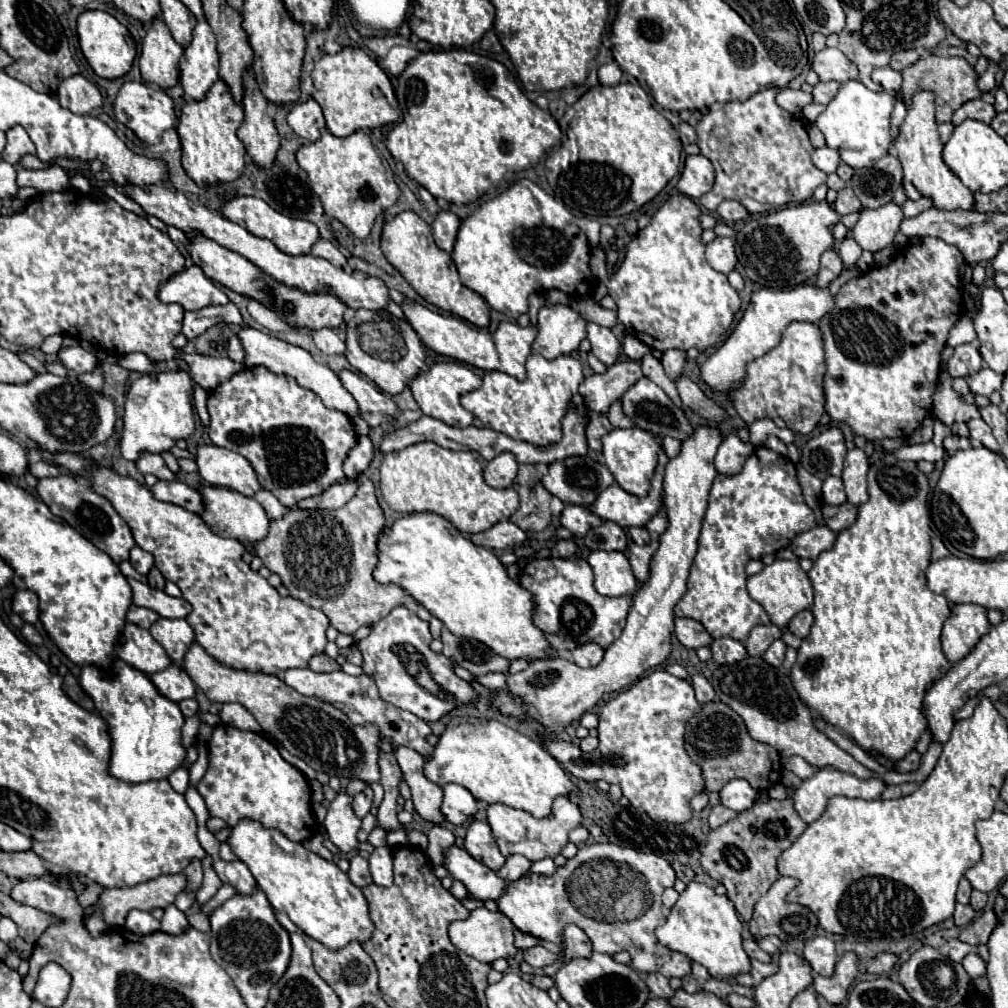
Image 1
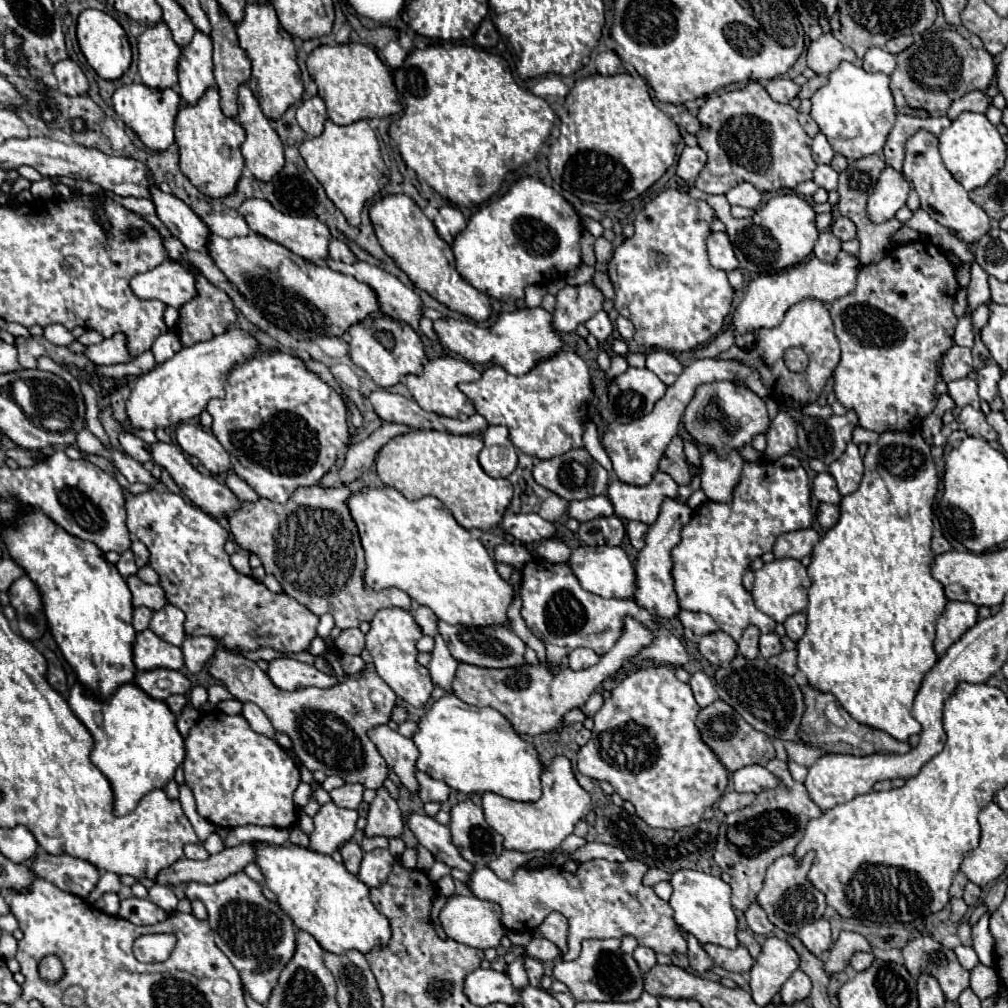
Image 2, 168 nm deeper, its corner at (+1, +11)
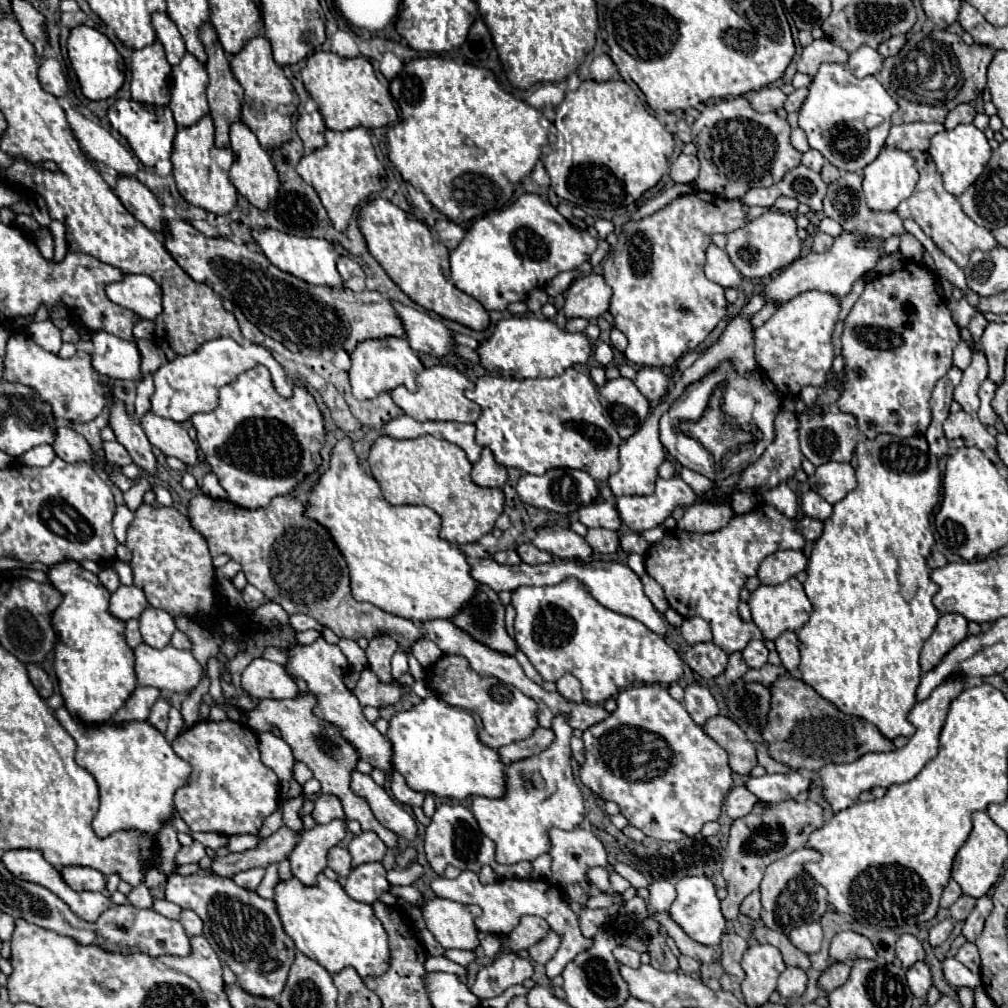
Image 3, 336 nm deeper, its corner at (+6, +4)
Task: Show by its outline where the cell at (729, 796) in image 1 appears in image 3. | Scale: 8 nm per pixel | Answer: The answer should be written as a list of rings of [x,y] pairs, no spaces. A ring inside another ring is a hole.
[[[789,771],[789,773],[777,773],[777,775],[751,777],[745,785],[761,801],[777,803],[777,801],[793,799],[803,791],[807,793],[813,787],[813,783],[815,783],[815,779],[805,777],[799,771]]]

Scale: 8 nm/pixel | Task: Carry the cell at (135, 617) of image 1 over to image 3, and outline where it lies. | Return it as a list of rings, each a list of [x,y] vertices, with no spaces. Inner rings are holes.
[[[135,619],[127,621],[125,625],[127,625],[127,629],[125,629],[127,645],[129,645],[131,649],[135,649],[135,647],[137,647],[139,643],[141,643],[141,633],[139,633],[139,625],[137,625],[137,621],[135,621]]]

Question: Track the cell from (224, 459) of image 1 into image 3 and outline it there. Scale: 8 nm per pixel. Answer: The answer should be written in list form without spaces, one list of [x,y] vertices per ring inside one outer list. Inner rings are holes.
[[[147,411],[139,419],[139,423],[141,423],[149,443],[153,447],[157,447],[161,453],[165,453],[167,457],[177,457],[185,465],[195,465],[201,461],[197,445],[189,439],[187,431],[183,427],[179,427],[179,423],[159,417],[153,411]]]

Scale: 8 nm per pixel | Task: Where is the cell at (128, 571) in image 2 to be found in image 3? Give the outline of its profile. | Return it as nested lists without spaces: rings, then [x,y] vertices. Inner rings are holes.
[[[103,569],[97,577],[99,577],[101,585],[103,585],[109,593],[113,593],[113,591],[119,587],[119,577],[117,577],[117,573],[115,573],[113,569]]]

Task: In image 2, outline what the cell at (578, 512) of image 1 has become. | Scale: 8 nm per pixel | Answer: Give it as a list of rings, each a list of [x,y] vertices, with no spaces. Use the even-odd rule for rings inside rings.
[[[592,496],[592,498],[584,498],[584,500],[572,500],[568,514],[570,514],[570,518],[574,518],[578,522],[588,522],[588,520],[594,520],[600,516],[614,514],[614,508],[606,496]]]

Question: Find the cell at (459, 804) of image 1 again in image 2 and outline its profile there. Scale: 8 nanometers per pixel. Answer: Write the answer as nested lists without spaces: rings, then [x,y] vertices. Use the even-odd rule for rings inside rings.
[[[420,770],[416,772],[416,778],[420,782],[420,794],[418,796],[420,796],[422,802],[440,802],[442,804],[442,802],[448,800],[452,788],[446,782],[436,780],[436,778],[428,776],[428,774],[422,774]]]

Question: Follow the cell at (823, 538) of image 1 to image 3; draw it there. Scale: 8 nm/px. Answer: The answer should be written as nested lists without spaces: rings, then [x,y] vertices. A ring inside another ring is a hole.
[[[777,551],[761,563],[757,577],[761,585],[779,585],[785,583],[789,577],[797,575],[799,571],[803,571],[805,565],[807,559],[801,551]]]

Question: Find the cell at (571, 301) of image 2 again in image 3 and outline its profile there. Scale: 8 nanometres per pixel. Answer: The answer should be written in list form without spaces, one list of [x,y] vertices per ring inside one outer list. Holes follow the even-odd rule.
[[[599,273],[577,277],[567,289],[563,311],[567,317],[599,317],[609,309],[611,287]]]

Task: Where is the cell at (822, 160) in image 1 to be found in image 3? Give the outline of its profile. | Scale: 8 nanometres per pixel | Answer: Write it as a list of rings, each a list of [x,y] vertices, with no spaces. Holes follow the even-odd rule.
[[[809,149],[807,153],[803,153],[803,159],[801,159],[801,163],[803,163],[805,167],[813,169],[813,171],[821,171],[821,167],[823,167],[825,159],[821,157],[821,153],[817,153],[817,151]]]

